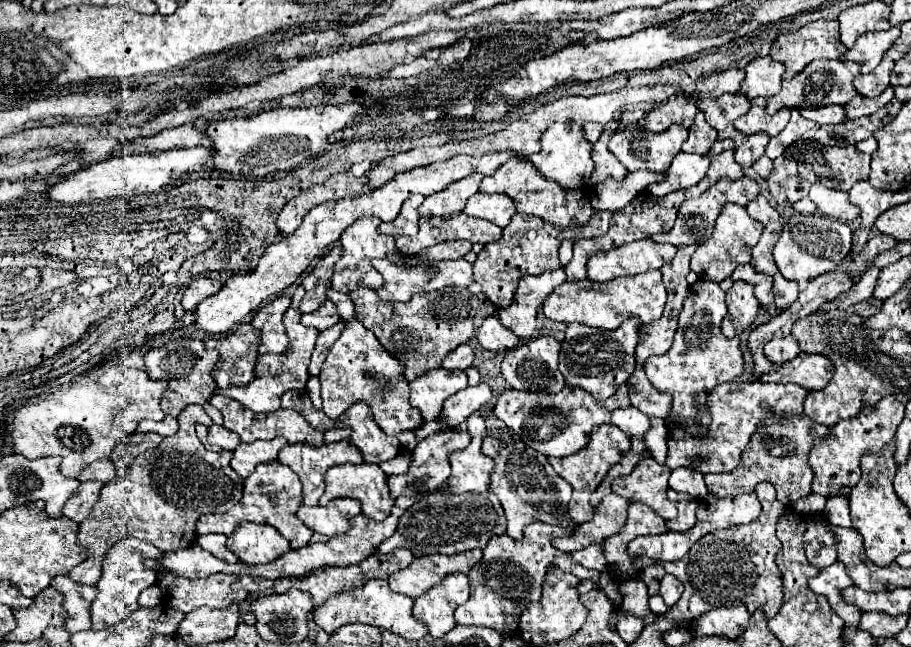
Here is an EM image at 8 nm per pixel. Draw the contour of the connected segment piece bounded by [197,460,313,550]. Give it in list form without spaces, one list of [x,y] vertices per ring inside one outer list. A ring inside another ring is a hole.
[[[277,460],[267,462],[267,464],[259,464],[255,468],[255,472],[245,480],[243,496],[237,502],[237,506],[233,506],[225,514],[209,514],[205,518],[199,518],[197,520],[197,534],[219,532],[219,534],[229,536],[241,522],[257,522],[257,524],[269,524],[269,526],[277,528],[279,534],[283,538],[287,538],[291,542],[291,546],[297,550],[297,548],[307,546],[309,538],[313,536],[313,530],[309,530],[309,526],[305,526],[297,518],[297,510],[301,504],[303,504],[301,482],[293,470],[289,470],[287,466],[283,466]]]

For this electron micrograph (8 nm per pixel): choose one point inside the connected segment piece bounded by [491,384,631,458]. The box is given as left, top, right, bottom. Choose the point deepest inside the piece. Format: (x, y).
(560, 424)

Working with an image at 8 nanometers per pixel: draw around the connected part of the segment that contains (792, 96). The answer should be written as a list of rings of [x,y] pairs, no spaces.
[[[817,60],[811,62],[801,74],[797,74],[793,80],[783,82],[783,90],[767,100],[767,112],[775,114],[783,106],[795,106],[795,108],[819,108],[827,104],[847,104],[857,96],[857,90],[853,90],[853,80],[861,76],[861,70],[855,62],[845,60]]]

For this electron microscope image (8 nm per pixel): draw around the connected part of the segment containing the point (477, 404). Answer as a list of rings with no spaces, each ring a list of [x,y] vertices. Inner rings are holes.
[[[479,382],[477,386],[467,386],[465,390],[459,390],[445,402],[441,416],[449,426],[459,426],[475,410],[485,406],[491,400],[491,396],[493,396],[491,386],[487,386],[485,382]]]

